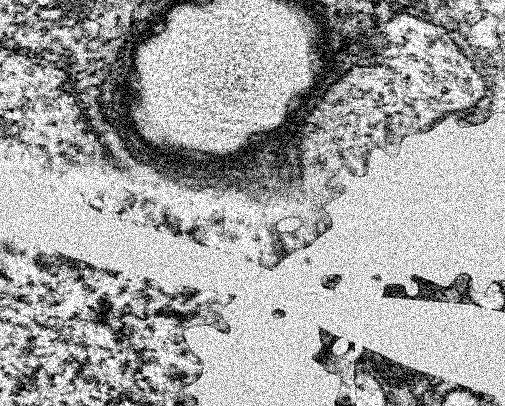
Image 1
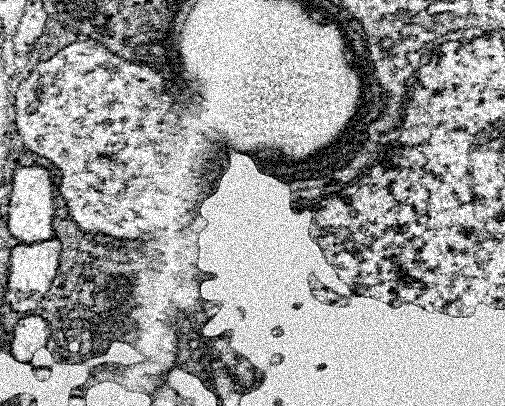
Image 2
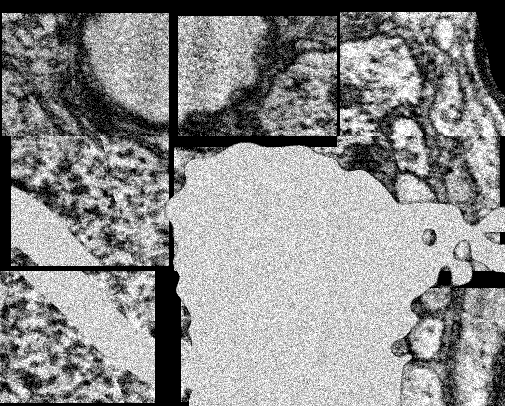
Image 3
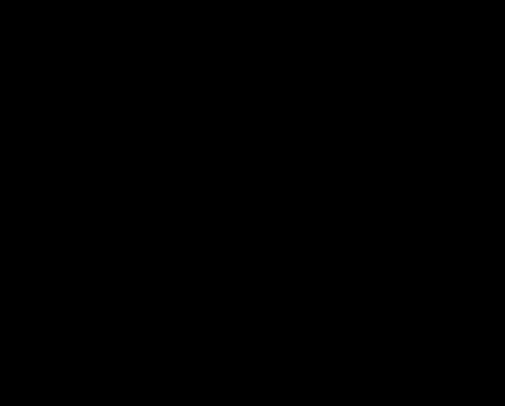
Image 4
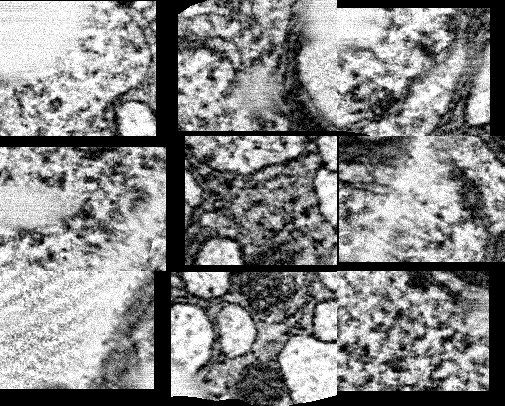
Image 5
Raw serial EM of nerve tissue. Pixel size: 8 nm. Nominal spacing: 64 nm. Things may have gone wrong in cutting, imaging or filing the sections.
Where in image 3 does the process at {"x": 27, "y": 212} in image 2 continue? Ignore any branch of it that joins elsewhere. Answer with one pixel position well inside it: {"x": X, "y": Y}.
{"x": 411, "y": 155}

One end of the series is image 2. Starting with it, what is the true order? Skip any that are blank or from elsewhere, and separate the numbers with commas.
2, 5, 1, 3

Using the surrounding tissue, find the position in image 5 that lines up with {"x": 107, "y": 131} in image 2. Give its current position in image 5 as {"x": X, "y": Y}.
{"x": 62, "y": 76}

